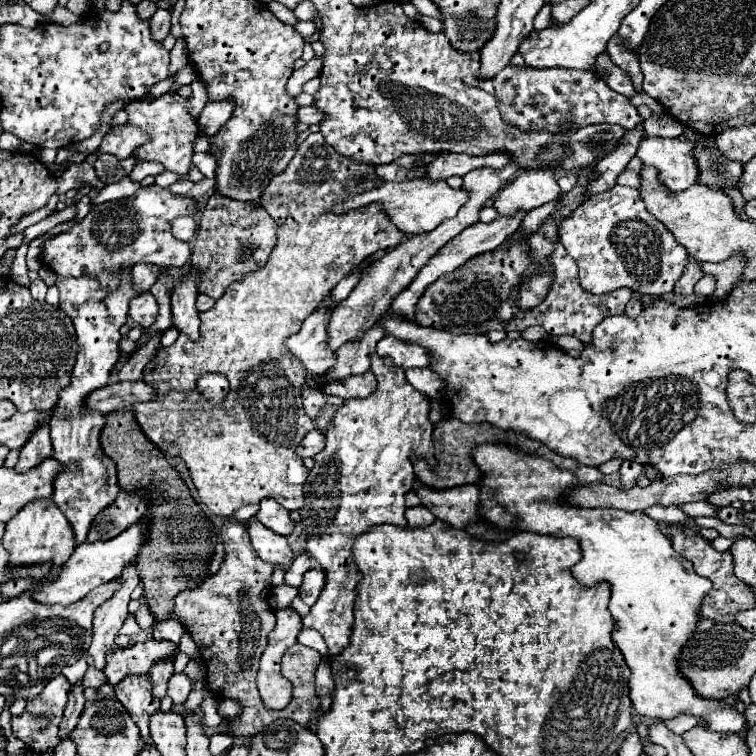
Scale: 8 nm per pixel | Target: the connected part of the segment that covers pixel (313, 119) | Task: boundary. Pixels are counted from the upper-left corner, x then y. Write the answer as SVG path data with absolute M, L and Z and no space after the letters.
M315 106L299 108L299 112L297 112L297 120L303 124L321 124L323 118L325 118L325 114L321 114L321 110L317 110Z

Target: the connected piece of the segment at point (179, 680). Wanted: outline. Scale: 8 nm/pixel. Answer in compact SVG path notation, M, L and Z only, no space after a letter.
M181 672L181 674L173 674L169 680L169 690L167 696L171 696L173 704L183 704L187 700L191 692L191 680Z

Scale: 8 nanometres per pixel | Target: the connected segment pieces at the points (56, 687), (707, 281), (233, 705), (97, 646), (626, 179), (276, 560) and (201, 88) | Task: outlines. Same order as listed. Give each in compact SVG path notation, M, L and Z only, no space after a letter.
M57 674L53 680L47 682L47 686L43 688L43 692L31 700L27 700L27 708L21 716L13 716L11 718L11 730L15 734L15 738L19 738L21 742L25 742L25 748L35 752L35 754L45 754L45 752L53 752L59 740L59 722L65 710L65 702L67 702L67 692L69 692L69 680L63 678L63 674Z
M705 274L705 276L697 282L697 286L695 286L695 292L697 292L699 296L711 296L713 290L715 290L715 278L713 278L711 274Z
M221 698L217 704L217 712L221 714L223 720L233 720L237 712L241 712L241 704L233 698Z
M129 566L129 570L125 570L125 574L121 574L119 580L121 580L121 588L95 610L95 618L93 618L93 642L89 646L89 654L99 670L103 670L105 654L113 650L115 646L113 640L127 618L129 594L139 584L137 570Z
M627 168L625 172L621 172L621 174L617 176L617 184L619 184L619 186L631 186L631 188L639 188L639 176Z
M257 518L249 520L249 538L255 554L261 560L271 562L275 566L285 566L285 568L293 562L293 552L289 548L287 538L281 534L273 534L269 528L257 522Z
M199 78L191 84L191 88L193 88L193 94L191 94L191 98L189 98L189 114L193 114L193 116L197 118L209 98L207 98L205 84L203 84Z

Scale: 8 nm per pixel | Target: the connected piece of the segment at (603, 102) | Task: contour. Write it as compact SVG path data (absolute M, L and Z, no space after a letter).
M509 64L493 78L493 84L503 120L521 130L547 130L551 134L557 134L567 128L567 122L573 122L577 128L607 122L631 130L643 122L631 100L611 90L591 70L535 70L529 66L513 68Z

